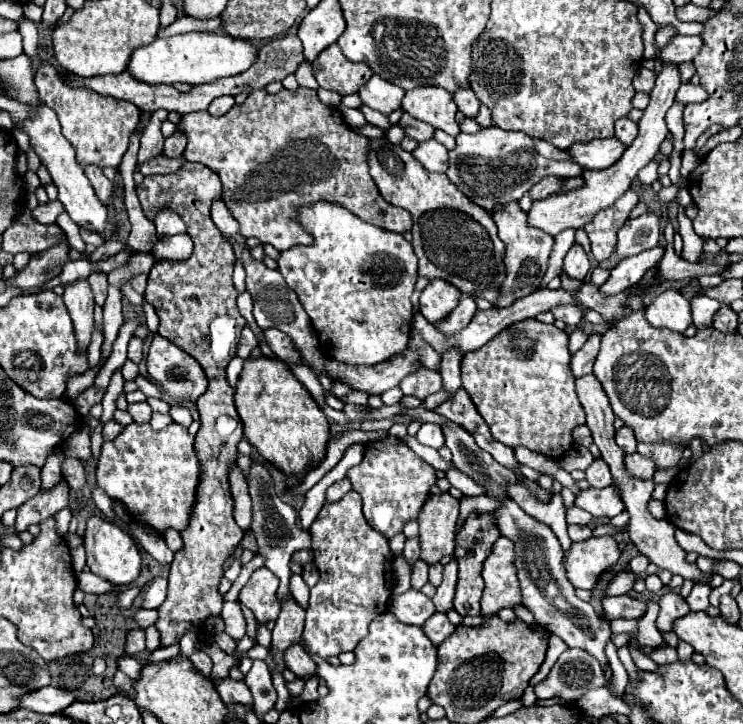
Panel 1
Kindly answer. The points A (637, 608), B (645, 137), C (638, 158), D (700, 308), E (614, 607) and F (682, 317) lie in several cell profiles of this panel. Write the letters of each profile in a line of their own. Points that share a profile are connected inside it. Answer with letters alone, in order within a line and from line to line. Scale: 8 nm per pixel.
A E
B C
D
F

